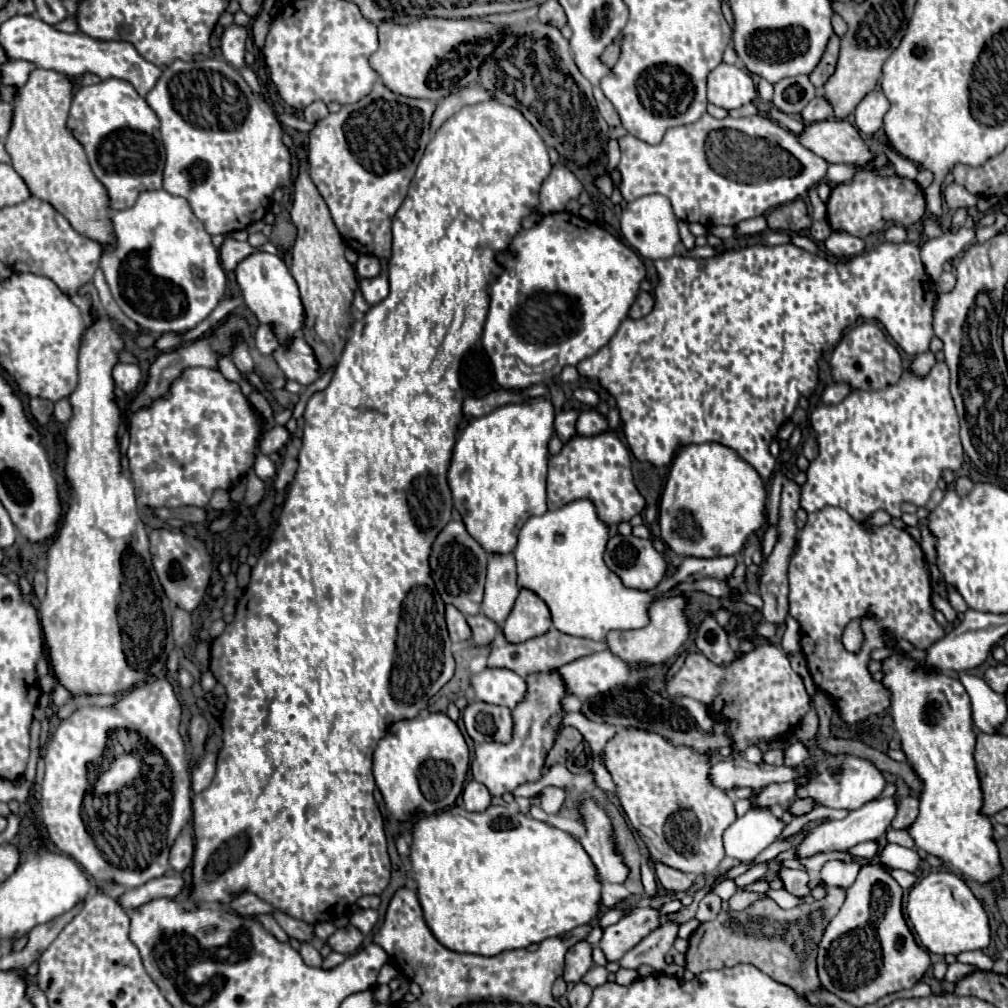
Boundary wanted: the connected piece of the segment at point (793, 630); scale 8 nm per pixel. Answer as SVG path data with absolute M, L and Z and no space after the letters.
M789 615L785 621L785 635L783 635L783 649L787 653L797 653L801 649L801 635L799 635L799 623Z

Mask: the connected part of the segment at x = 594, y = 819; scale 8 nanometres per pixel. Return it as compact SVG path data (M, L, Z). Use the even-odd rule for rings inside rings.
M583 799L579 803L579 817L585 825L585 835L575 839L591 857L597 869L597 879L607 883L625 883L629 867L623 863L623 855L615 845L615 829L607 811L595 799Z

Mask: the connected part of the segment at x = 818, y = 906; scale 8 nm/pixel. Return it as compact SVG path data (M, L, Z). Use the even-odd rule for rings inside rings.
M827 887L827 897L813 903L801 903L799 907L785 911L773 899L763 897L749 905L745 911L721 911L717 919L701 923L697 931L689 937L687 949L687 969L691 973L701 973L707 969L735 967L739 963L751 963L759 967L765 975L779 983L789 985L799 995L807 997L819 987L819 977L815 969L817 945L823 937L827 923L835 917L845 901L843 887ZM745 925L757 925L757 933L749 935ZM771 935L771 937L767 937ZM773 965L773 971L771 971Z

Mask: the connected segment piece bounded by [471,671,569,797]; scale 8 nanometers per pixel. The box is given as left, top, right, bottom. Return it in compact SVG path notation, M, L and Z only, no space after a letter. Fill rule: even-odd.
M559 671L533 673L527 675L525 681L527 681L525 699L511 711L515 721L511 741L507 745L499 745L497 741L491 741L491 743L479 743L475 747L475 761L471 763L473 779L483 783L493 797L501 797L503 793L513 791L517 785L535 783L545 775L547 753L555 745L565 717L565 709L561 707L561 701L569 693L567 693L567 685L563 685L563 677L559 677Z

